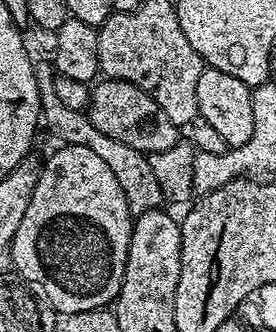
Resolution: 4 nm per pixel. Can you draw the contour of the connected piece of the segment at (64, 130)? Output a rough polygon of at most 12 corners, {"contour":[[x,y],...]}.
{"contour":[[36,61],[41,122],[60,143],[109,164],[132,215],[160,209],[148,157],[64,105],[50,61]]}

